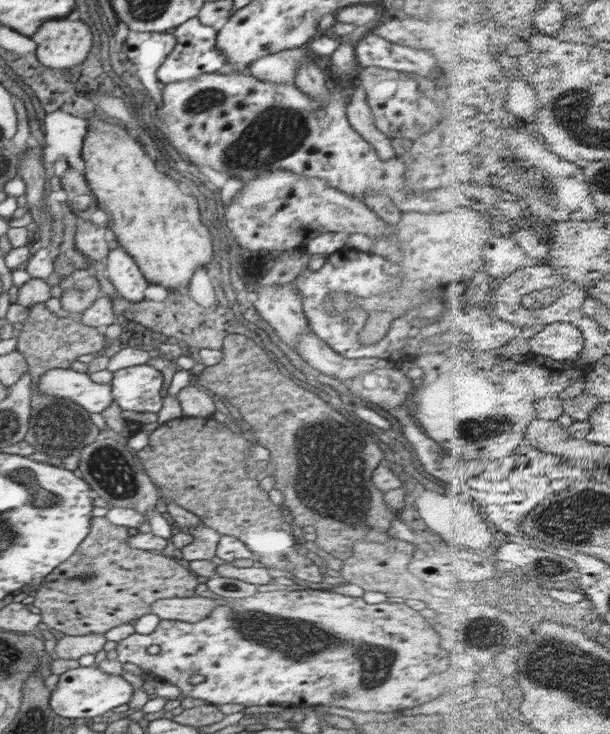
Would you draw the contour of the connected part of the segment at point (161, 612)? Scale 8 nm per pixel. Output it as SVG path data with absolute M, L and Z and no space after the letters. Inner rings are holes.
M194 595L188 598L168 597L152 603L150 613L161 620L173 622L198 623L210 617L214 607L220 606L220 600Z

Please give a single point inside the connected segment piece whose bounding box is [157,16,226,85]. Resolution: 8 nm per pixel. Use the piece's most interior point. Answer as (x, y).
(195, 53)

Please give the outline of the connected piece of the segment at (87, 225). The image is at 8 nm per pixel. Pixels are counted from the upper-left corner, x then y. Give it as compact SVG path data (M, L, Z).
M89 219L80 221L80 230L75 234L78 250L88 259L104 261L109 253L108 242L111 238L108 228L100 228Z

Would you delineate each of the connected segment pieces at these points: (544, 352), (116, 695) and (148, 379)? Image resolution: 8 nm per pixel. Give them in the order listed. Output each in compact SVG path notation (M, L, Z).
M556 321L531 337L531 352L559 361L576 360L585 352L582 328L566 321Z
M98 667L72 668L60 675L60 681L56 689L51 692L49 705L56 714L68 718L94 718L94 716L105 715L111 717L112 708L128 704L133 693L132 684L126 682L122 676L108 674Z
M141 364L128 368L121 368L113 373L112 396L116 404L124 410L132 410L132 412L155 412L157 413L163 404L163 398L160 395L162 388L163 374L154 366Z

